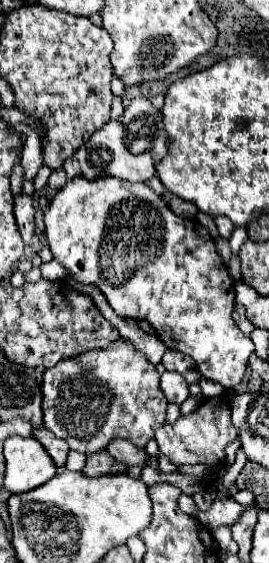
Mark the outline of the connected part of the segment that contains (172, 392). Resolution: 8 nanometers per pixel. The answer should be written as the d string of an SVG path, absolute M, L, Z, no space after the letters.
M166 371L162 375L162 383L160 383L164 395L168 397L170 403L176 403L176 405L182 405L186 401L186 397L190 395L188 391L188 383L186 379L180 375L180 373L170 373Z

